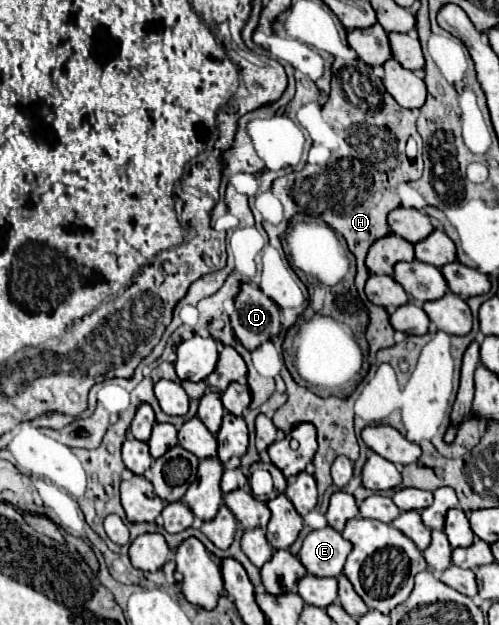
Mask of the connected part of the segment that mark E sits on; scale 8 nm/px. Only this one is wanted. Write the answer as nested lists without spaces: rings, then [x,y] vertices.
[[[326,526],[306,536],[298,558],[312,576],[338,578],[350,552],[352,544],[344,540],[340,532]]]

